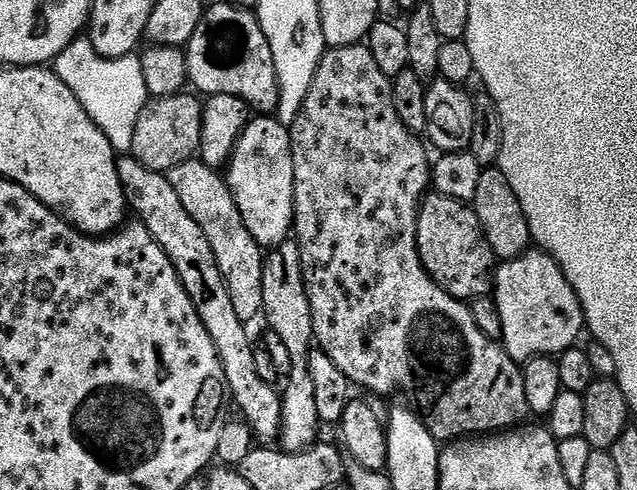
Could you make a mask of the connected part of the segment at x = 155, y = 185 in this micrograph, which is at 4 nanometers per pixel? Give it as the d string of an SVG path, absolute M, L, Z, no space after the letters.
M132 154L123 155L119 159L118 173L129 211L138 215L135 216L137 223L148 226L148 234L152 234L164 254L168 254L184 290L188 290L188 294L195 298L225 297L224 278L220 274L220 266L216 266L216 254L212 254L212 245L204 230L200 230L196 218L192 218L188 210L184 210L184 202L180 202L180 194L172 190L169 175L148 170L148 166L144 166L144 162L140 162Z

